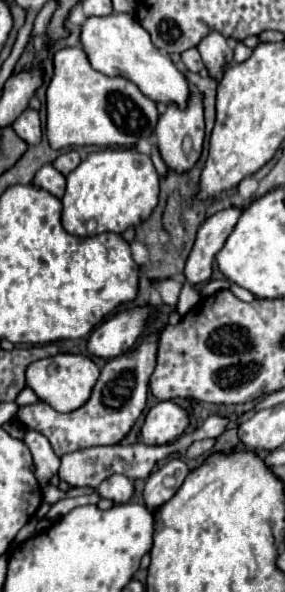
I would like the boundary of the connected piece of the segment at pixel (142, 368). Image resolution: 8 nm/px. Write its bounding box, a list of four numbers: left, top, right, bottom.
[17,335,157,453]

